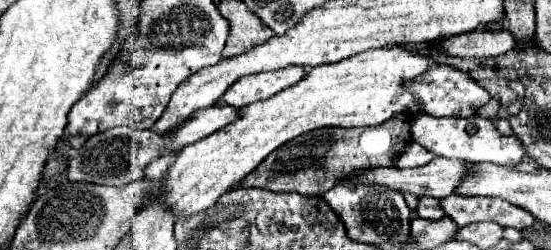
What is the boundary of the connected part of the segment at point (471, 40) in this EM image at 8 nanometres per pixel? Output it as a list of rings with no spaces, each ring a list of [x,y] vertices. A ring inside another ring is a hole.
[[[508,29],[474,31],[474,35],[458,35],[458,39],[442,39],[442,43],[446,43],[446,51],[450,51],[450,55],[464,59],[494,59],[506,51],[516,49],[518,45],[516,37]]]

